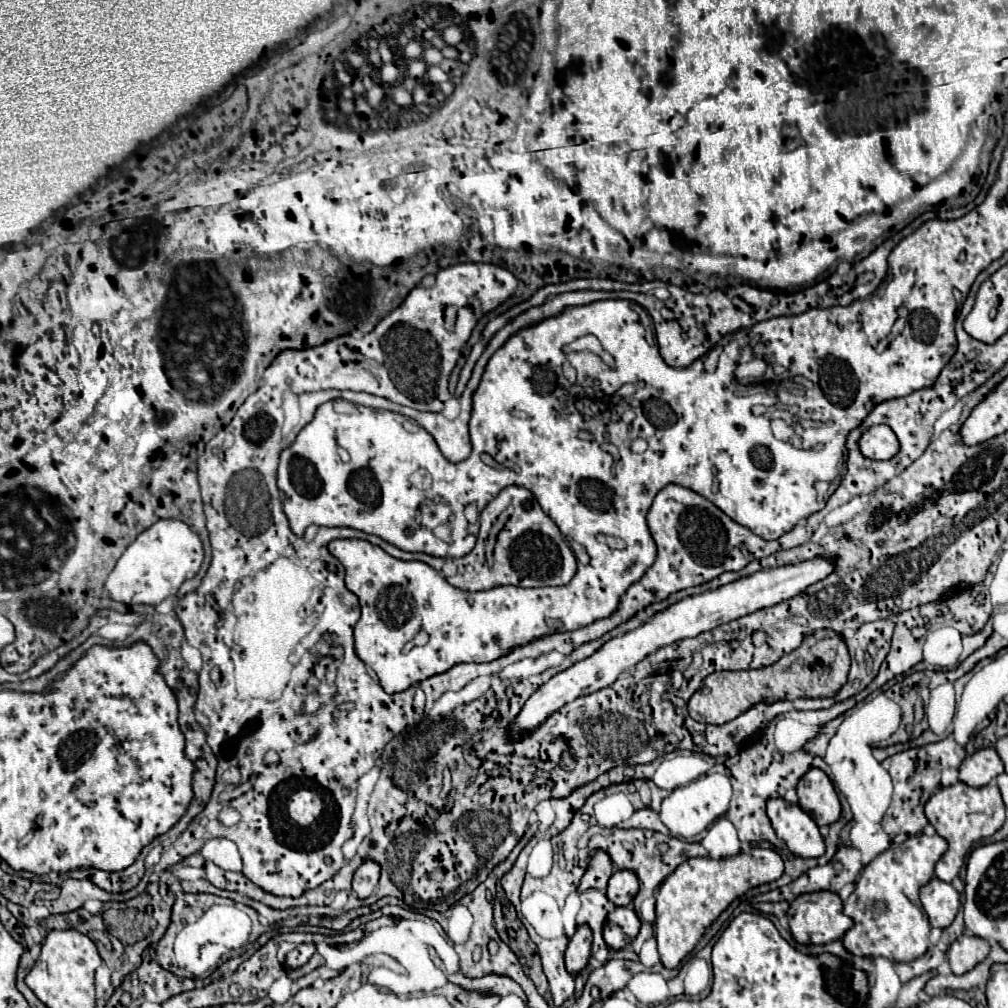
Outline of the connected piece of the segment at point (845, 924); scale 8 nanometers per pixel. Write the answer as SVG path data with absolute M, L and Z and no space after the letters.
M829 890L797 896L787 910L787 918L789 918L789 928L793 938L801 944L827 944L839 940L853 924L853 920L843 912L843 900L839 898L839 894Z

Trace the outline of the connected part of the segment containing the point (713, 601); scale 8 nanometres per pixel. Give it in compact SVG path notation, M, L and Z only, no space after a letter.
M815 558L815 560L805 560L803 564L767 568L767 570L755 572L751 576L739 578L731 584L725 584L717 590L703 592L703 594L697 594L697 596L689 596L689 598L683 598L683 600L671 604L669 608L653 614L639 628L635 628L631 632L625 632L617 638L611 638L595 654L591 654L585 660L575 662L571 668L555 674L549 682L545 682L527 700L527 704L523 706L523 712L515 718L515 724L511 724L511 736L521 736L523 732L529 732L531 728L537 728L551 712L559 710L563 704L567 704L567 702L571 702L579 696L593 694L601 688L611 686L623 670L633 668L637 662L641 662L643 658L647 658L655 650L659 650L667 644L679 642L683 638L695 638L695 636L699 636L707 630L713 630L713 628L717 628L725 622L731 622L735 618L751 614L759 608L769 608L769 606L775 606L783 600L789 600L791 596L803 592L809 584L813 584L817 580L823 580L831 572L833 572L831 560Z

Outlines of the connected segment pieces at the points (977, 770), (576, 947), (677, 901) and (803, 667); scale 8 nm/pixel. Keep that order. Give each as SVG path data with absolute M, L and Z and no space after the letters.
M981 748L963 760L963 764L959 766L959 780L969 786L981 788L991 780L995 780L1001 772L1003 772L1003 762L997 750Z
M587 924L577 926L577 932L569 940L569 946L565 952L565 966L573 976L585 968L585 964L591 956L591 940L593 940L591 928Z
M751 848L729 858L689 858L667 876L657 894L655 938L665 968L675 968L701 940L719 914L749 888L777 880L783 874L783 858L771 848Z
M815 630L809 634L803 644L795 650L777 660L771 666L763 666L757 670L723 670L713 672L703 680L703 688L699 688L687 708L689 716L703 724L725 724L737 718L741 712L757 704L759 700L793 700L799 696L809 698L823 698L835 696L839 688L847 682L849 674L849 652L845 640L835 630Z

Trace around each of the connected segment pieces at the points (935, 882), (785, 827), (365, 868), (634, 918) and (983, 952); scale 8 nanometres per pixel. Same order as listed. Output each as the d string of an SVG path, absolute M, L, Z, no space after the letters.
M931 878L925 886L921 886L919 898L925 912L929 914L931 926L939 928L947 928L961 906L959 892L949 882L943 882L939 878Z
M769 798L767 816L777 836L785 840L793 854L803 858L817 858L825 852L825 842L819 834L819 826L807 812L799 808L799 804L791 804L783 798Z
M365 860L353 876L353 890L359 894L359 898L367 898L375 892L377 882L379 882L379 874L381 874L381 866L373 860Z
M617 906L605 920L603 936L609 948L621 950L635 940L635 936L639 934L639 928L641 928L641 920L637 912L625 906Z
M959 936L949 952L947 952L947 958L951 962L951 970L953 974L963 974L963 972L969 972L971 968L975 968L981 960L987 958L991 946L985 938L979 938L979 936Z

